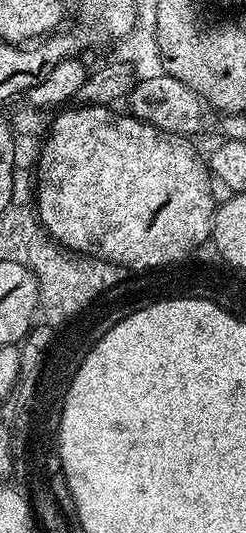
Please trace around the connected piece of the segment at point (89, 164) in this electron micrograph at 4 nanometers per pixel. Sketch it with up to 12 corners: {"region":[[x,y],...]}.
{"region":[[65,107],[39,208],[67,249],[171,263],[215,181],[177,137]]}

